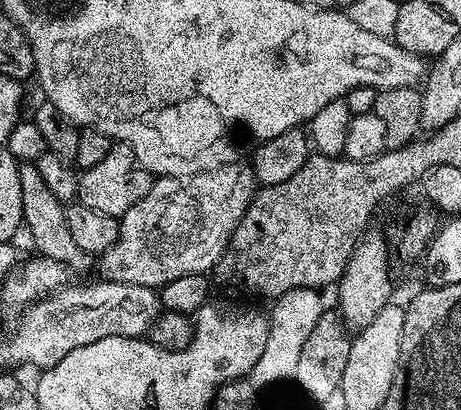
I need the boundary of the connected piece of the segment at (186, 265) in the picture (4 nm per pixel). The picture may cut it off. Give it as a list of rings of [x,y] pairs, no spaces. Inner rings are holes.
[[[214,173],[200,174],[196,179],[155,178],[150,191],[119,218],[118,239],[99,258],[99,276],[106,281],[159,289],[179,276],[213,270],[228,249],[229,239],[239,223],[234,213],[240,211],[224,209],[228,203],[222,191],[224,187],[216,183]]]

